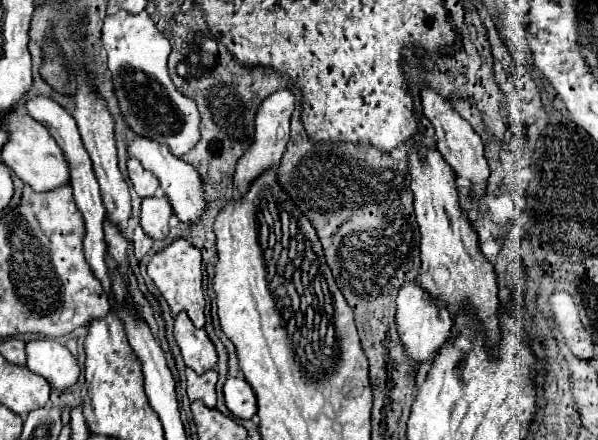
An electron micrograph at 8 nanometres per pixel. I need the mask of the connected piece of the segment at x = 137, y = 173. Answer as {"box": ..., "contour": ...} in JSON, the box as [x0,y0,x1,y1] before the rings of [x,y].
{"box":[127,158,159,198],"contour":[[[129,158],[127,170],[129,170],[129,180],[131,180],[135,192],[139,194],[139,198],[149,198],[149,196],[155,194],[155,190],[159,186],[159,180],[153,172],[145,170],[141,166],[141,162],[135,160],[135,158]]]}

